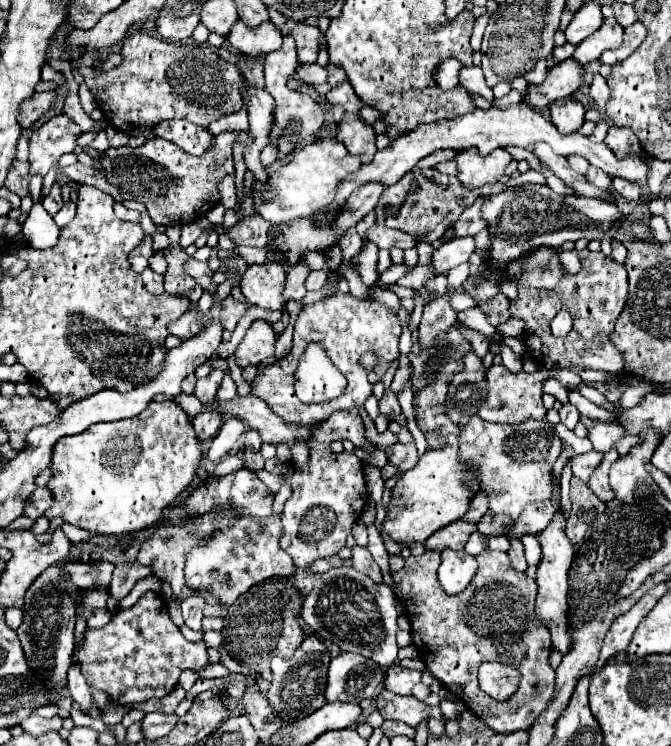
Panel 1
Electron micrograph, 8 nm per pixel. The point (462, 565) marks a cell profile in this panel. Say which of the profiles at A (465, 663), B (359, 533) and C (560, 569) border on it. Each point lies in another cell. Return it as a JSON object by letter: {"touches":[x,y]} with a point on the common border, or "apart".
{"A":{"touches":[440,583]},"B":"apart","C":"apart"}

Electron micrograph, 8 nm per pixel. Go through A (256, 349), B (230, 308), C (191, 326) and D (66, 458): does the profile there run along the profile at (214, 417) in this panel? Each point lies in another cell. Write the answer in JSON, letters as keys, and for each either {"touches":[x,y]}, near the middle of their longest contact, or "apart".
{"A":"apart","B":"apart","C":"apart","D":{"touches":[194,432]}}

